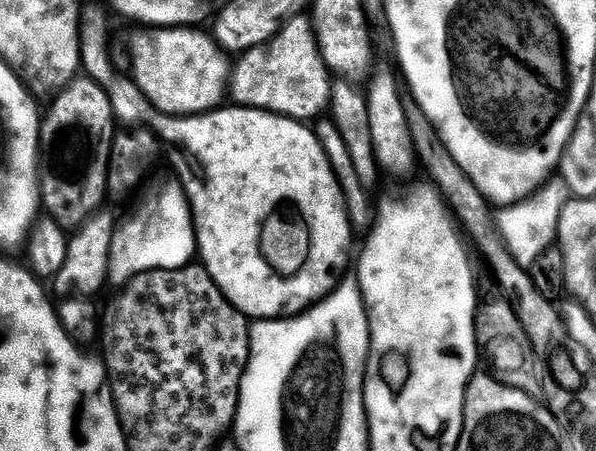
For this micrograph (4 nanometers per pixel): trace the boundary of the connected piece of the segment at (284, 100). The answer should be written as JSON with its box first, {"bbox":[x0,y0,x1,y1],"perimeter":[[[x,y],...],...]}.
{"bbox":[231,16,333,120],"perimeter":[[[307,16],[292,18],[266,46],[255,47],[240,57],[242,59],[234,67],[231,82],[233,96],[240,101],[238,102],[240,105],[252,109],[268,110],[270,114],[282,114],[284,118],[296,120],[318,119],[330,107],[333,78],[323,60],[321,42],[317,37],[316,27],[313,25],[312,19],[308,18]]]}

